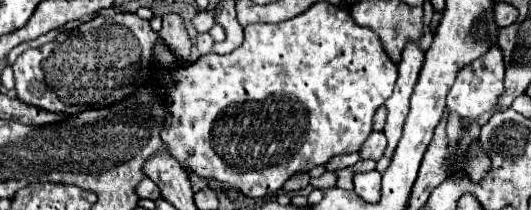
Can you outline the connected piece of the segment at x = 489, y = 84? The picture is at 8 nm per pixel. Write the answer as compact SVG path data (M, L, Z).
M493 44L481 58L463 66L463 70L457 74L457 80L447 94L447 108L451 112L457 112L463 118L477 118L487 110L495 110L497 98L501 96L503 90L503 74L505 74L503 52L497 44Z

